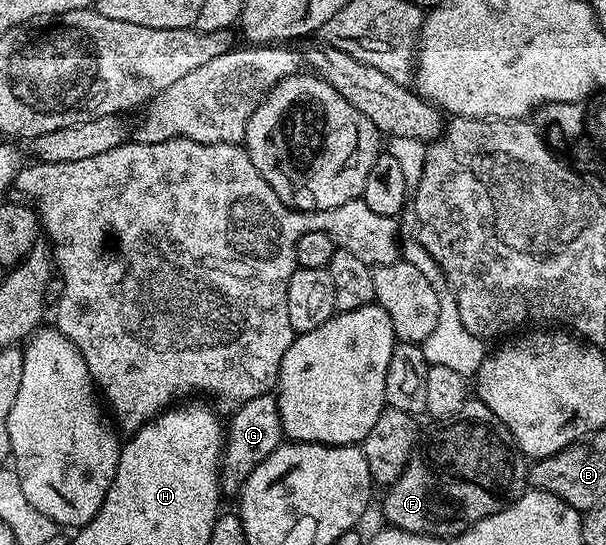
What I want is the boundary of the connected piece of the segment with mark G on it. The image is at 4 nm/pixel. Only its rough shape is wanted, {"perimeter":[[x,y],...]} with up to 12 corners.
{"perimeter":[[275,394],[226,423],[220,490],[235,496],[285,438]]}

